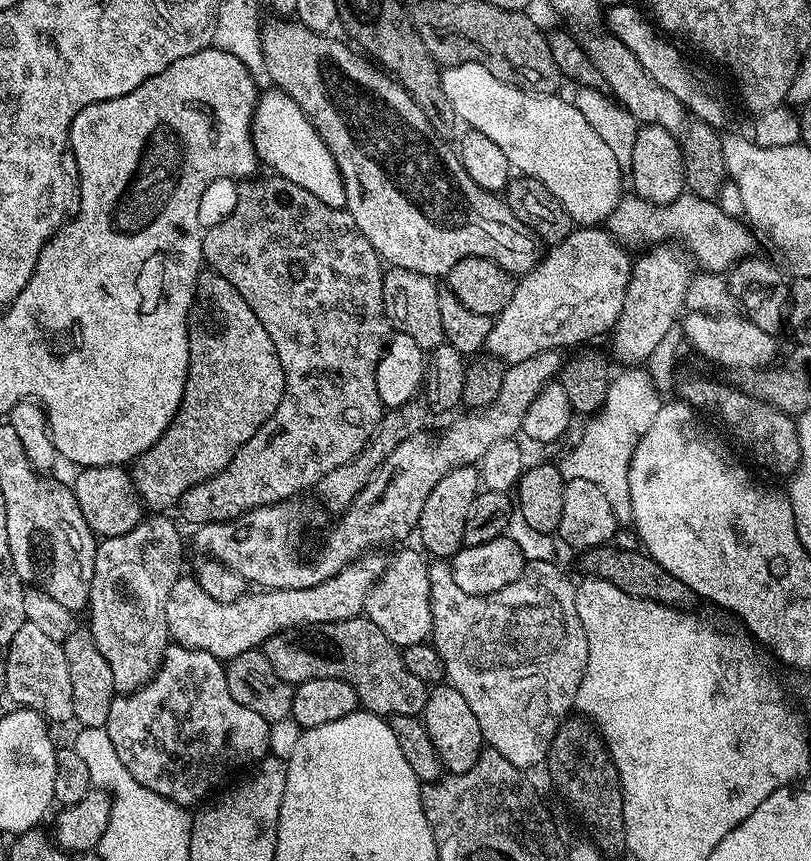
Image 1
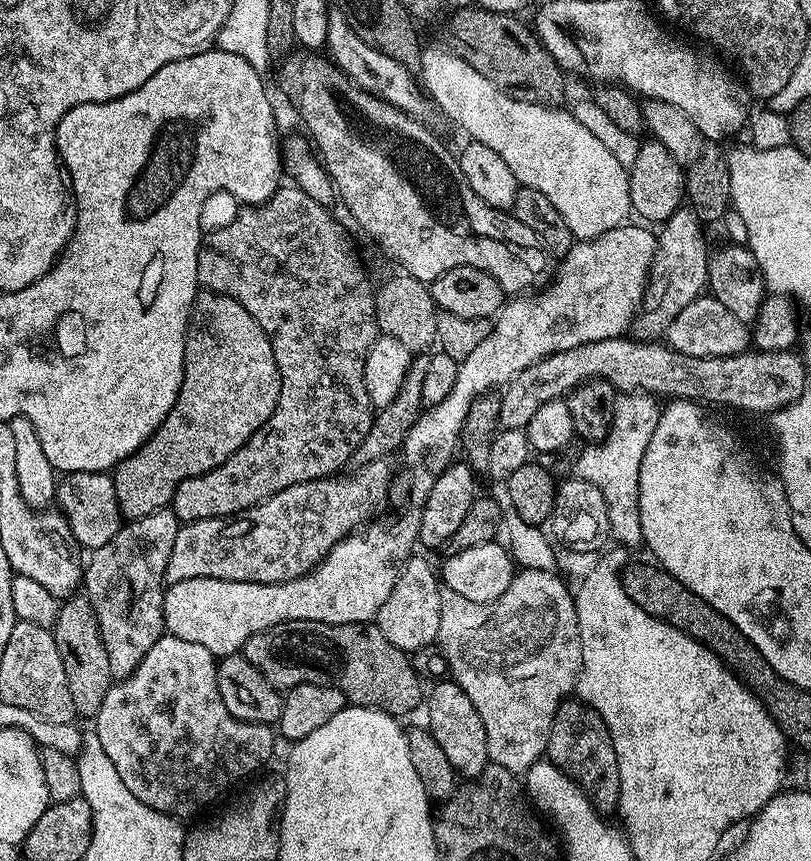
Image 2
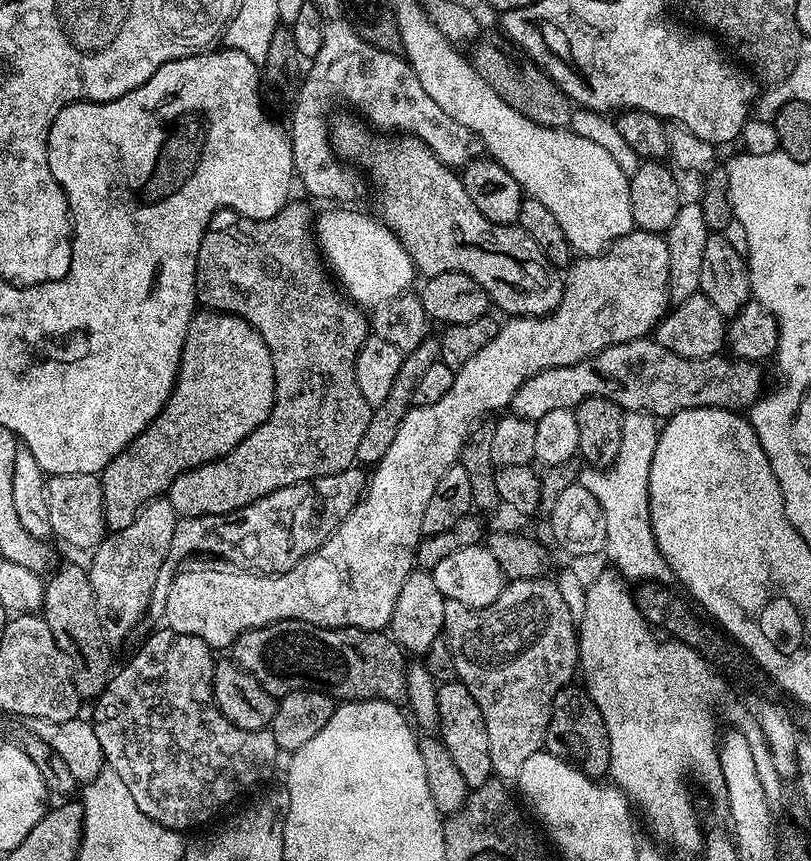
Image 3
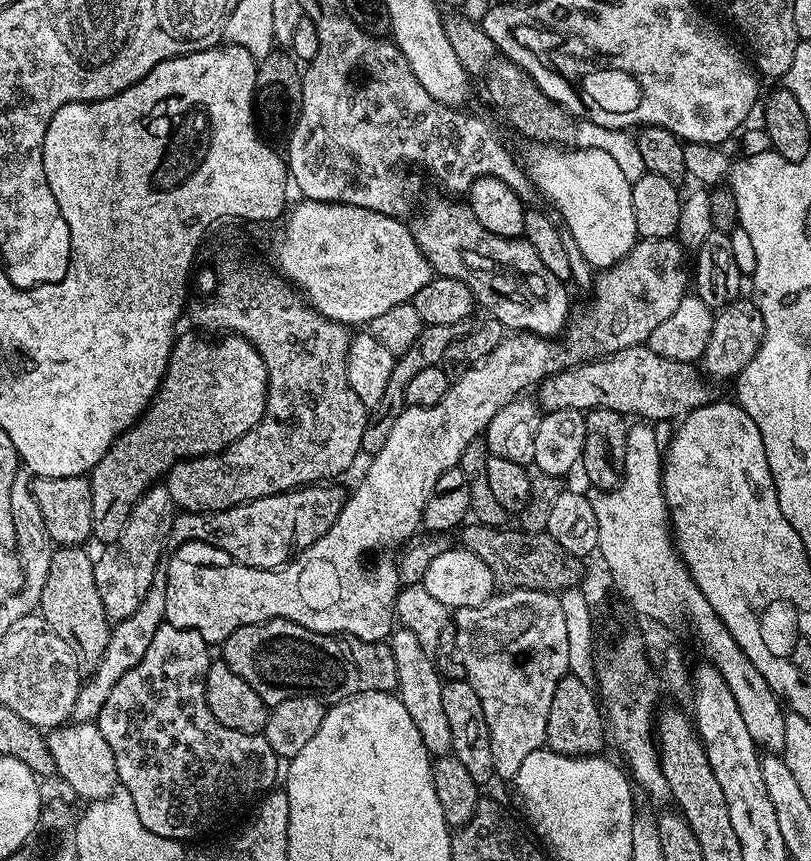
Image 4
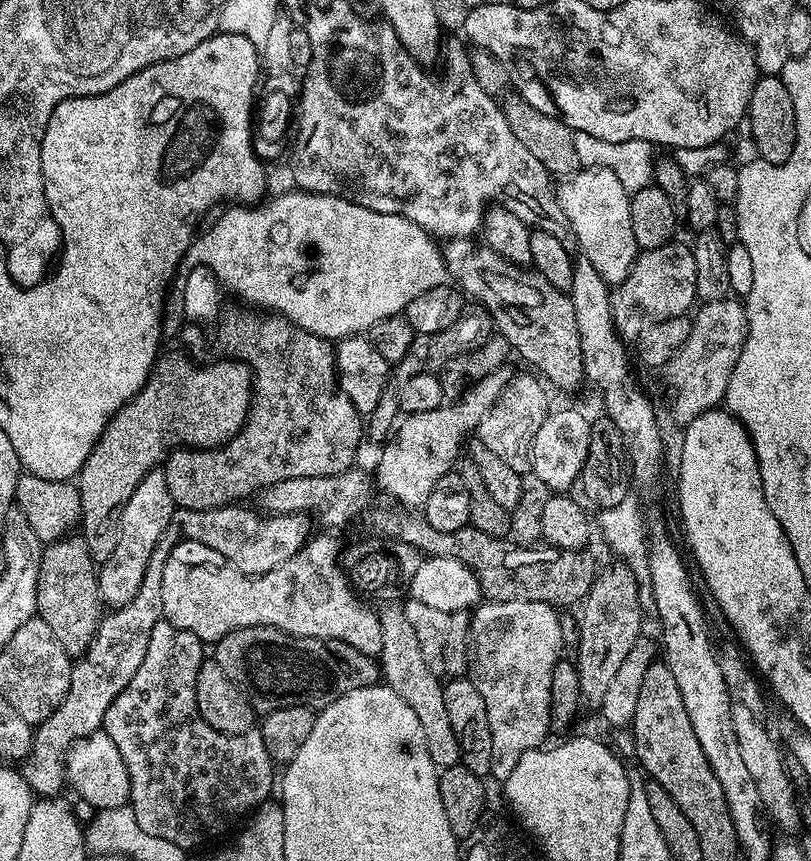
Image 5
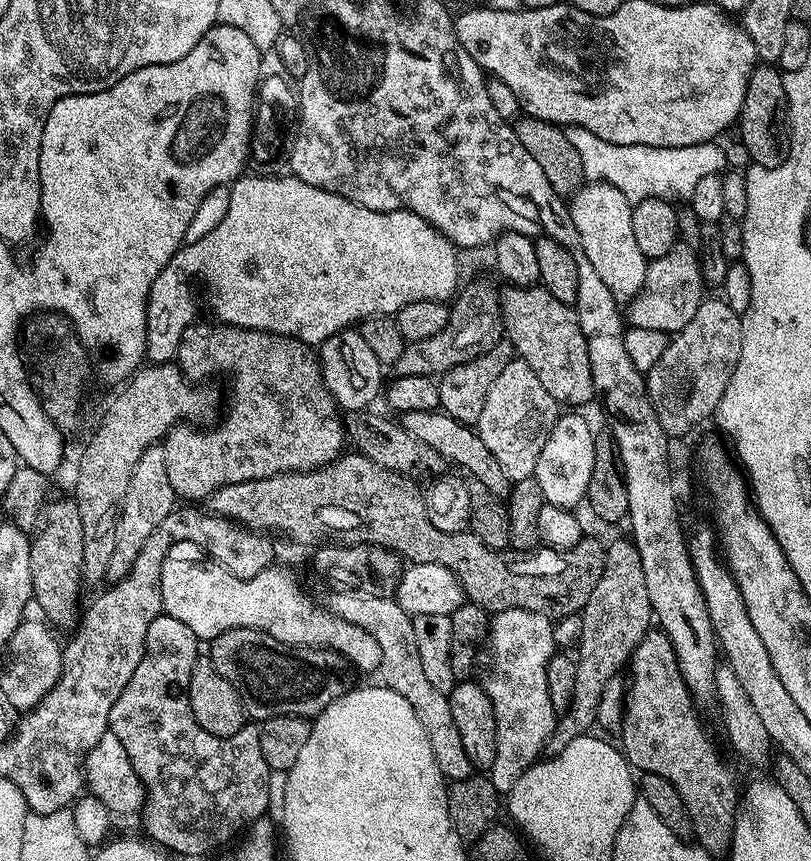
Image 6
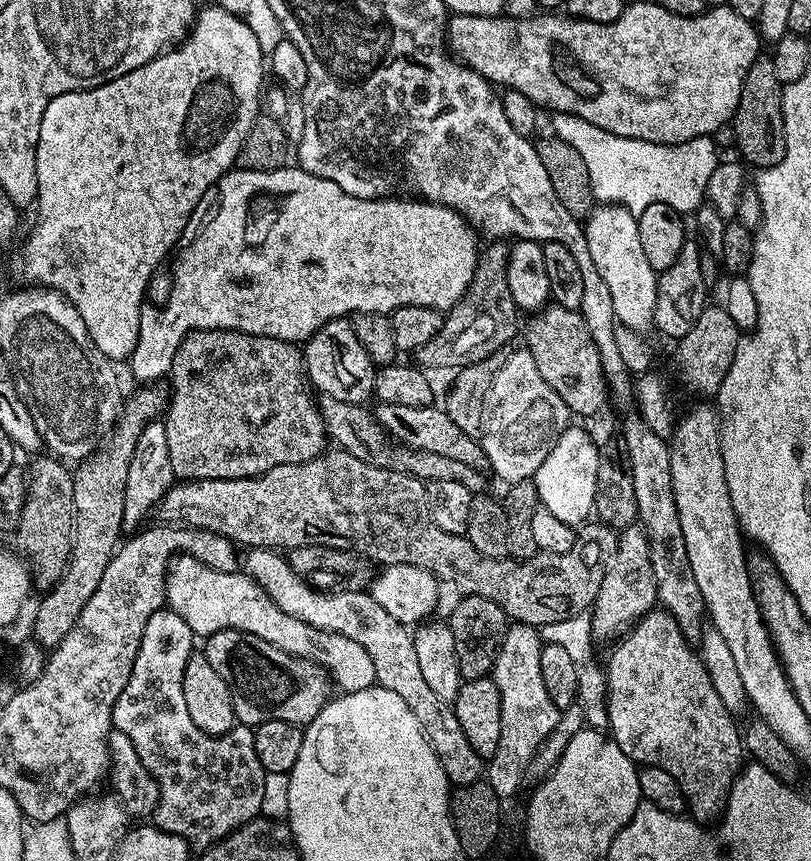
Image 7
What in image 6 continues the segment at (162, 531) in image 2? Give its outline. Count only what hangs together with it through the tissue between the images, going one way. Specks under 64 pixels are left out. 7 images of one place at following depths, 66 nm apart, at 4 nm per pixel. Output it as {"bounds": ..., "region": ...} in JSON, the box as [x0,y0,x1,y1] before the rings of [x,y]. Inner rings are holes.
{"bounds":[107,446,178,582],"region":[[[153,446],[146,449],[142,458],[138,458],[138,466],[134,466],[134,474],[130,474],[130,486],[126,486],[124,501],[120,504],[116,517],[116,541],[114,555],[110,558],[107,579],[115,582],[121,580],[134,566],[134,558],[138,558],[142,545],[150,534],[162,526],[162,518],[166,518],[177,507],[178,497],[174,486],[170,486],[170,477],[166,475],[166,454],[163,447]]]}

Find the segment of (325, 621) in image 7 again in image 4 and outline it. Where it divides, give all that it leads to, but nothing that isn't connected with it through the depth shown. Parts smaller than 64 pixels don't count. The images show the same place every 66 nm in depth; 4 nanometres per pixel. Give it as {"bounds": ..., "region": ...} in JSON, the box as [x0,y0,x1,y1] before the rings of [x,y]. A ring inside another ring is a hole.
{"bounds":[390,626,452,758],"region":[[[403,626],[393,631],[390,647],[394,656],[394,666],[398,668],[395,691],[402,706],[406,706],[406,714],[410,714],[414,726],[418,726],[418,734],[422,734],[422,746],[426,746],[428,755],[432,758],[449,755],[452,750],[450,726],[442,707],[442,686],[445,681],[436,668],[435,659],[426,650],[422,650],[418,638]]]}

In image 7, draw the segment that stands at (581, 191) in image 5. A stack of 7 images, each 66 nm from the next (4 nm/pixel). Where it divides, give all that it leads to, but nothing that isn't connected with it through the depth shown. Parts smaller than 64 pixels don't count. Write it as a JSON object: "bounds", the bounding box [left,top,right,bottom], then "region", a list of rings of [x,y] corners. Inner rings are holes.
{"bounds":[583,204,658,334],"region":[[[600,204],[593,207],[583,221],[586,246],[590,246],[591,260],[598,275],[610,289],[617,321],[630,330],[644,334],[656,319],[656,285],[658,273],[650,266],[642,250],[642,237],[638,234],[637,215],[621,204]]]}

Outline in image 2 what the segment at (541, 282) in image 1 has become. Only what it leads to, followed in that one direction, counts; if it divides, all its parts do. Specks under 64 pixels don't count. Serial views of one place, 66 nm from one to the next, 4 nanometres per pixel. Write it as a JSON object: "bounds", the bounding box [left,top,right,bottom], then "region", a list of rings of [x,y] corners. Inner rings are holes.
{"bounds":[402,222,657,506],"region":[[[640,222],[632,223],[606,230],[606,234],[598,234],[598,238],[593,240],[576,240],[571,250],[559,261],[556,281],[549,288],[541,287],[535,294],[520,294],[509,299],[495,317],[486,339],[464,360],[459,361],[460,369],[454,390],[450,390],[450,394],[446,394],[446,398],[442,398],[438,406],[424,408],[414,426],[410,426],[410,434],[404,440],[402,455],[405,466],[412,468],[412,500],[416,506],[423,505],[434,482],[453,463],[455,456],[452,455],[455,452],[457,455],[460,448],[460,432],[464,429],[466,414],[477,396],[486,396],[493,390],[503,389],[519,372],[526,370],[526,366],[534,366],[534,362],[550,354],[574,350],[574,346],[590,342],[602,342],[606,338],[624,336],[631,329],[632,321],[636,319],[644,302],[648,271],[654,262],[657,238],[657,233],[651,227]]]}

